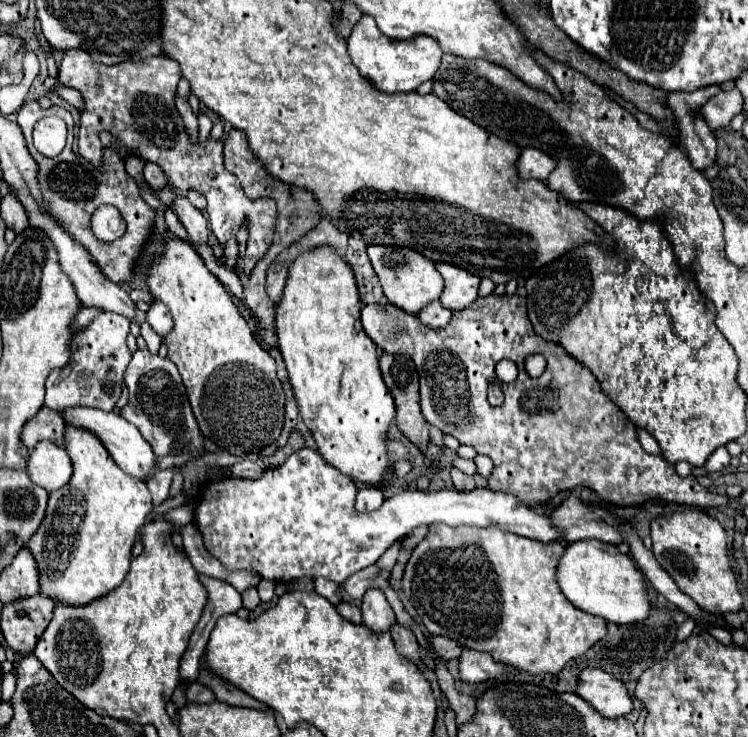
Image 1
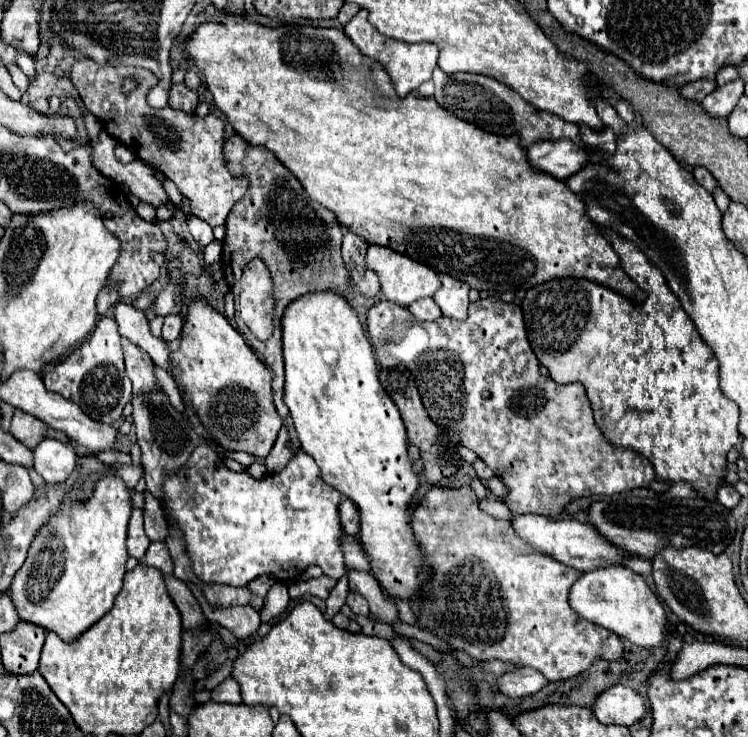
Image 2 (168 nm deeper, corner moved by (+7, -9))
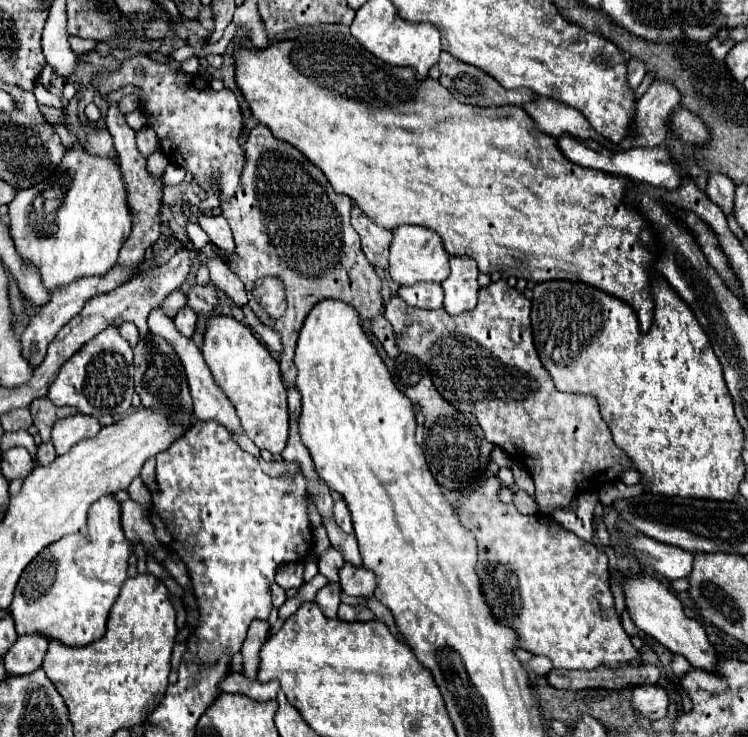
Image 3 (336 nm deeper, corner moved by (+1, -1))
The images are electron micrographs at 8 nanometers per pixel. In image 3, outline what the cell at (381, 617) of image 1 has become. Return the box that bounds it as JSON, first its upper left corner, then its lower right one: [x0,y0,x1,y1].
[339,563,375,597]

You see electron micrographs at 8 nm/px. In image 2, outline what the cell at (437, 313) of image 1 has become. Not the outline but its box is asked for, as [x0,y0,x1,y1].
[409,297,441,321]

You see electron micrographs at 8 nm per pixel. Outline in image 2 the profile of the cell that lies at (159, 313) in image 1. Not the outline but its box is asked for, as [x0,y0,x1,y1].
[163,315,181,341]

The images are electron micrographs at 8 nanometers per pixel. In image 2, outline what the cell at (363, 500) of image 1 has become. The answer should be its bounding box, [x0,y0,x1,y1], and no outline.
[339,499,361,535]

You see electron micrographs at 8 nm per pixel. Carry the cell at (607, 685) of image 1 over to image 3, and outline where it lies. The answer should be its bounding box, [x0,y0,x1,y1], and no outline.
[631,685,669,721]

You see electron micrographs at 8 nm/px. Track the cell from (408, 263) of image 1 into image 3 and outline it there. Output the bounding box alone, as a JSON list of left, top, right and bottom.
[389,225,449,285]

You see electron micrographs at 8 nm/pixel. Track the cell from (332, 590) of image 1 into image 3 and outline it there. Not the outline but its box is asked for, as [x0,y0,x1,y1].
[319,547,343,581]

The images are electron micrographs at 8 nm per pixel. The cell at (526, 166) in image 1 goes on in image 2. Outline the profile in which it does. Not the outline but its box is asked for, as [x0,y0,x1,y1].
[527,139,591,179]

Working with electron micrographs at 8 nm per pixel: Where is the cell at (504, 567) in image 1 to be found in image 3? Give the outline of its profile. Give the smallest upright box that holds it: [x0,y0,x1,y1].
[457,477,641,669]

